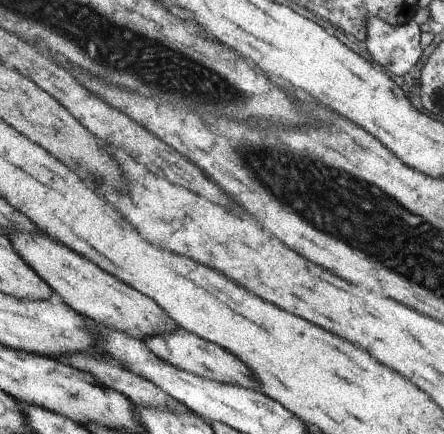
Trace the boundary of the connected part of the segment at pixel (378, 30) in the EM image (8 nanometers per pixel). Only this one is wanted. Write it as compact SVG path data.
M384 19L367 20L367 37L364 48L372 60L396 76L408 74L422 56L420 25L413 19L403 25L389 25Z

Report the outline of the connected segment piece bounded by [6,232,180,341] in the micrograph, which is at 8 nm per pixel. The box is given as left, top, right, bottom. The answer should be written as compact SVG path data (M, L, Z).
M12 232L6 236L13 242L13 246L16 246L20 256L62 296L63 301L88 321L125 332L128 336L141 341L145 337L174 333L175 328L180 328L153 298L142 294L134 287L129 287L127 283L104 272L90 260L84 260L80 254L68 250L66 246L56 244L54 240L40 234Z

